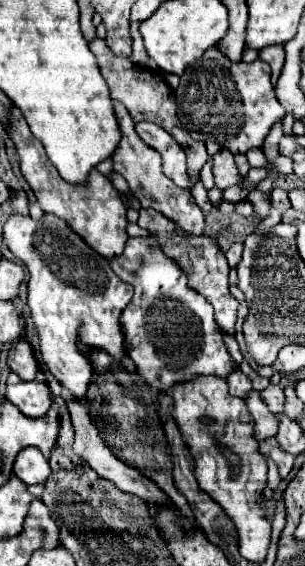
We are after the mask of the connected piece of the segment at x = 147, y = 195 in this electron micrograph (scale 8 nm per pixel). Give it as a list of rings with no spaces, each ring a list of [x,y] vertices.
[[[114,103],[114,109],[116,109],[116,117],[118,117],[120,129],[122,129],[120,147],[116,149],[116,155],[112,159],[114,161],[114,171],[120,173],[128,181],[134,197],[140,201],[142,207],[156,209],[158,213],[162,213],[164,217],[174,221],[188,235],[202,235],[204,233],[204,215],[202,215],[200,207],[194,203],[190,191],[182,189],[182,187],[176,187],[162,173],[160,155],[148,143],[144,143],[140,139],[140,135],[134,129],[134,123],[132,123],[132,117],[128,115],[128,111],[124,111],[124,107],[120,107],[120,103]]]

